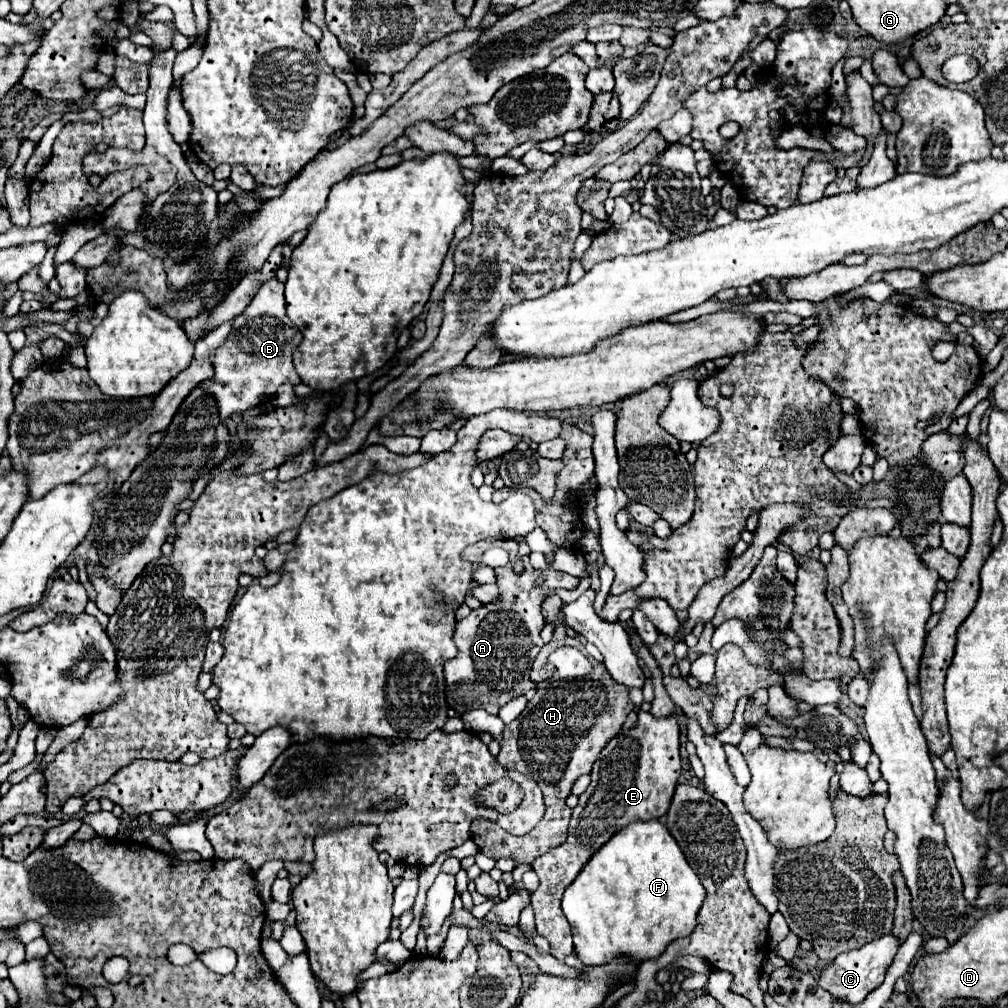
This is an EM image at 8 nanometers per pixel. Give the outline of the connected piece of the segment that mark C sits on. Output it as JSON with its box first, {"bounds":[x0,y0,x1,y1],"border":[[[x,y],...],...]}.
{"bounds":[819,934,899,1004],"border":[[[887,934],[883,936],[881,940],[873,940],[869,944],[865,944],[863,948],[859,950],[853,950],[853,952],[847,952],[847,954],[841,954],[837,956],[833,962],[829,962],[829,966],[821,972],[819,976],[819,986],[823,990],[829,990],[829,994],[835,998],[835,1000],[843,1000],[843,1002],[849,1002],[849,1004],[859,1004],[865,1000],[865,996],[875,990],[877,986],[883,984],[883,978],[885,978],[885,972],[889,968],[889,964],[893,962],[895,954],[897,954],[897,946],[899,946],[899,940],[893,936],[893,934]]]}

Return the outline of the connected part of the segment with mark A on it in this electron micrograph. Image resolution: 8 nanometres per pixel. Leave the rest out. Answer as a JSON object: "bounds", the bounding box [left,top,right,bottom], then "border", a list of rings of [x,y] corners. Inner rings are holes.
{"bounds":[445,540,579,716],"border":[[[501,540],[511,556],[507,566],[495,568],[495,578],[499,586],[497,600],[481,606],[481,610],[473,610],[467,618],[457,622],[455,628],[455,644],[459,648],[459,656],[449,660],[445,664],[445,680],[447,680],[447,702],[449,708],[453,708],[459,716],[483,708],[489,714],[497,714],[503,704],[507,704],[511,698],[525,694],[531,688],[537,688],[535,682],[531,682],[529,672],[535,656],[539,654],[543,640],[541,630],[545,626],[541,604],[555,588],[573,590],[579,584],[579,578],[557,572],[553,568],[537,570],[529,564],[529,558],[523,556],[525,562],[525,574],[515,574],[511,570],[511,562],[517,556],[519,544],[515,540]],[[539,576],[545,576],[543,586],[535,586],[535,580]],[[487,608],[489,612],[483,612]]]}

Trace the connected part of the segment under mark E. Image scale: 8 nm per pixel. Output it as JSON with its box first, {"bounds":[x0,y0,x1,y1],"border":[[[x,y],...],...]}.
{"bounds":[531,710,681,960],"border":[[[639,710],[637,714],[637,726],[625,734],[617,734],[601,750],[601,756],[591,770],[591,784],[587,792],[579,796],[579,804],[573,808],[565,844],[549,850],[533,862],[533,870],[539,876],[539,888],[531,894],[535,924],[537,932],[549,940],[551,954],[557,960],[573,954],[571,926],[561,910],[565,888],[579,876],[593,854],[607,840],[611,840],[615,832],[635,820],[661,818],[669,810],[677,780],[681,776],[677,716],[655,720],[649,712]]]}

